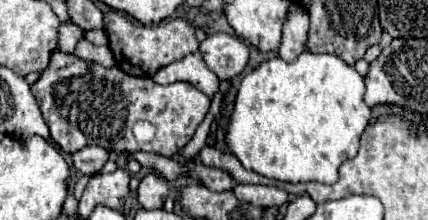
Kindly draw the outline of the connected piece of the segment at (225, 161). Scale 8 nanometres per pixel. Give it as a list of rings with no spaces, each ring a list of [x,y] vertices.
[[[204,145],[198,153],[200,161],[208,167],[216,167],[216,169],[222,169],[226,171],[236,183],[260,183],[260,185],[272,185],[272,187],[278,187],[278,189],[284,189],[286,193],[294,193],[294,185],[292,183],[282,183],[282,181],[276,181],[276,179],[268,179],[268,177],[262,177],[254,171],[246,171],[240,161],[236,159],[236,155],[232,155],[230,151],[218,151],[214,147],[208,147]]]

